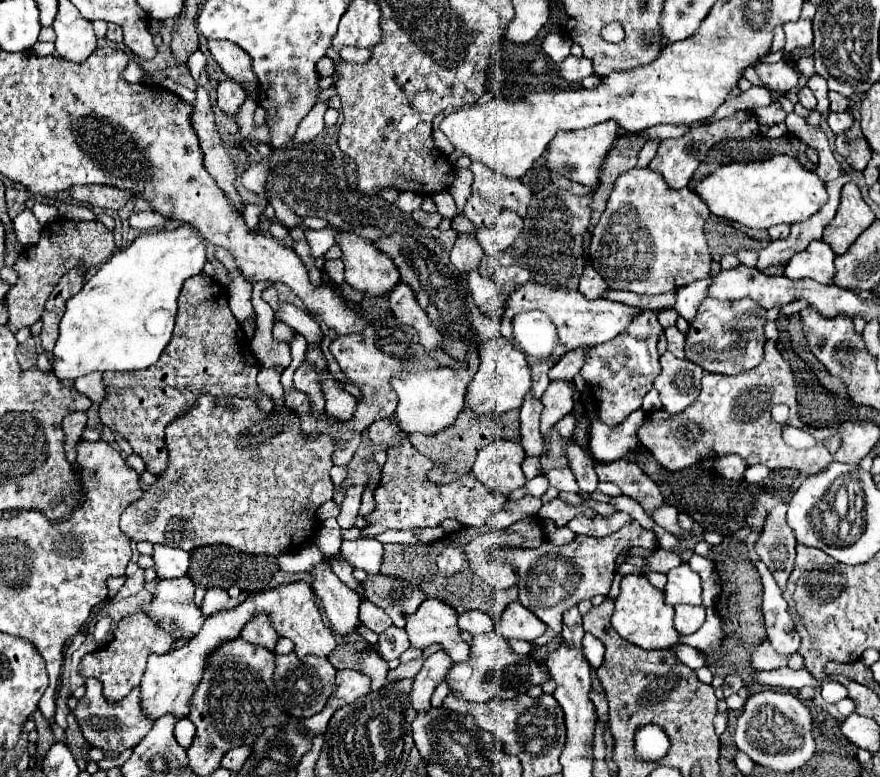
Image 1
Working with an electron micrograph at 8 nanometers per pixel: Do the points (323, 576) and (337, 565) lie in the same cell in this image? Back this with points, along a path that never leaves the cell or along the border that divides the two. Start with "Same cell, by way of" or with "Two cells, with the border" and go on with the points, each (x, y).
Two cells, with the border (329, 559), (332, 572), (346, 586), (355, 590), (362, 597)

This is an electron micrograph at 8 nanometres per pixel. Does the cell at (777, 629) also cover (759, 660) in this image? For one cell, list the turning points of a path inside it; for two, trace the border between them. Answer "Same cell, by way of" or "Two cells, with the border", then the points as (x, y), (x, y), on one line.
Two cells, with the border (767, 639), (767, 641), (770, 641), (772, 648), (774, 648), (774, 650), (778, 654), (788, 657)

